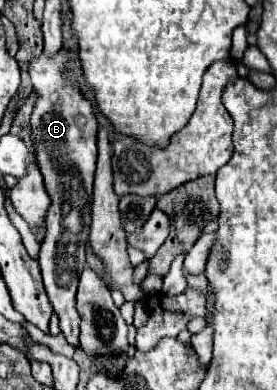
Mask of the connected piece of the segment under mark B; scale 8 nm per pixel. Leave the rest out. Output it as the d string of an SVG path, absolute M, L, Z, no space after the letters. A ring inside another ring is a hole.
M60 50L54 58L40 56L30 66L30 78L34 92L38 94L34 112L30 116L32 138L36 146L36 160L42 170L46 190L52 198L52 206L46 216L46 238L40 248L40 268L48 298L54 312L60 318L60 328L66 340L80 348L80 316L76 310L76 288L80 270L86 264L86 242L90 234L90 204L92 182L96 172L96 134L98 124L90 100L86 100L78 88L64 92L62 70L66 64L66 52Z

